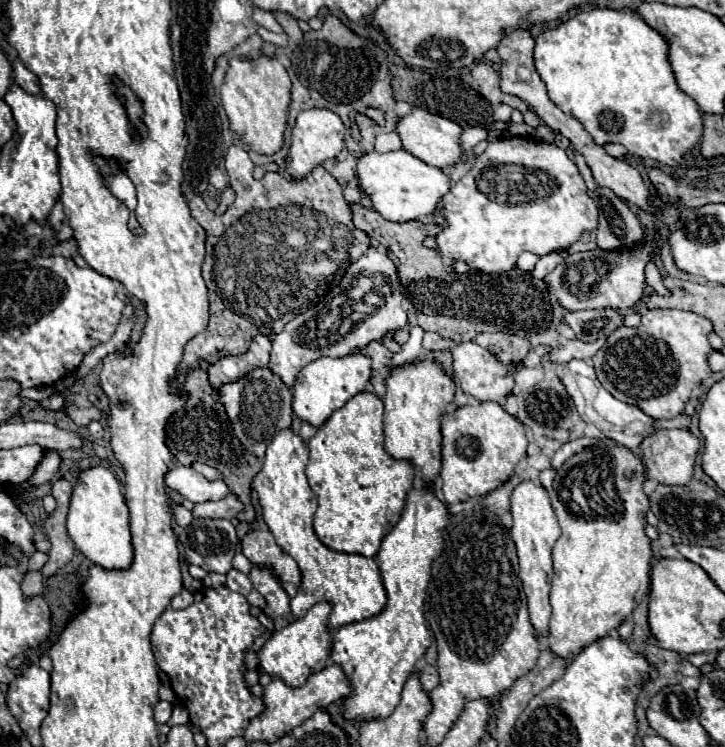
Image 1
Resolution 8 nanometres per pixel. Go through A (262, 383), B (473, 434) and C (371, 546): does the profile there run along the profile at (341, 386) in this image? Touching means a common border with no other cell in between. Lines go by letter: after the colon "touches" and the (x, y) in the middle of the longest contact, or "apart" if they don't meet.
A: touches (291, 403)
B: apart
C: touches (339, 408)

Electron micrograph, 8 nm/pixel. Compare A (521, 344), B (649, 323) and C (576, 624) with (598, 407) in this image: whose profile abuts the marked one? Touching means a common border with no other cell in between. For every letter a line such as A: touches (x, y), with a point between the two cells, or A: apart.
A: apart
B: touches (618, 398)
C: touches (619, 444)

